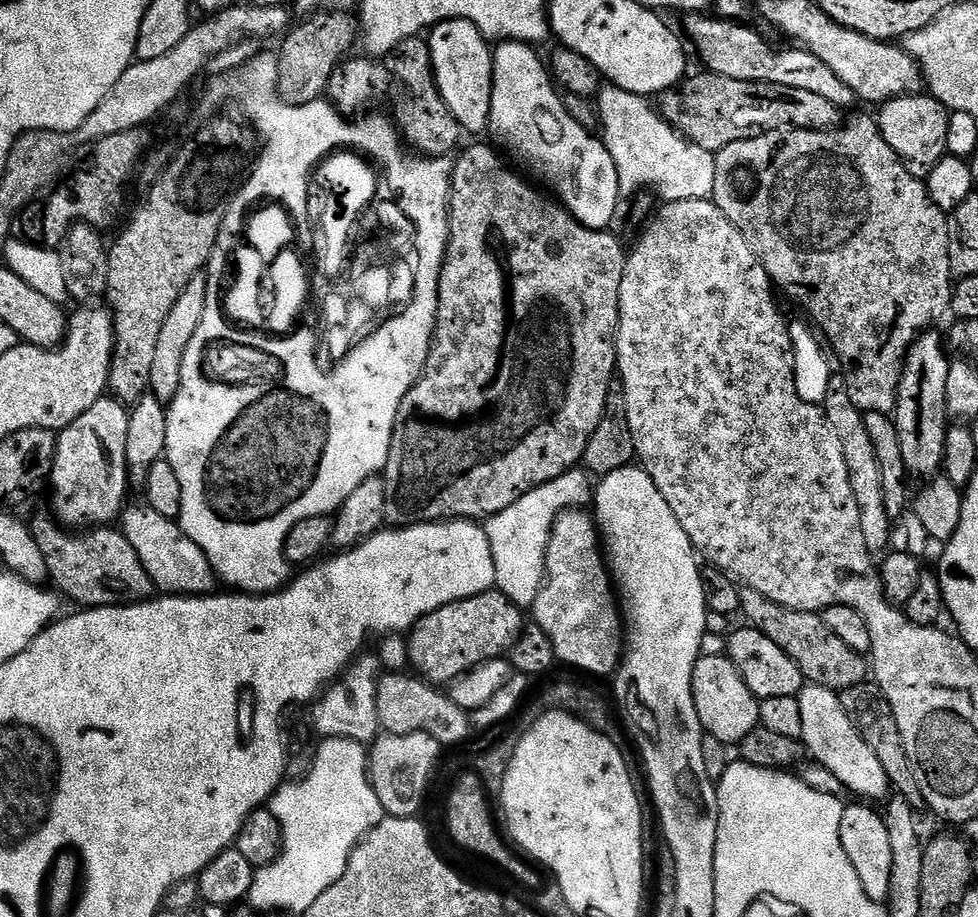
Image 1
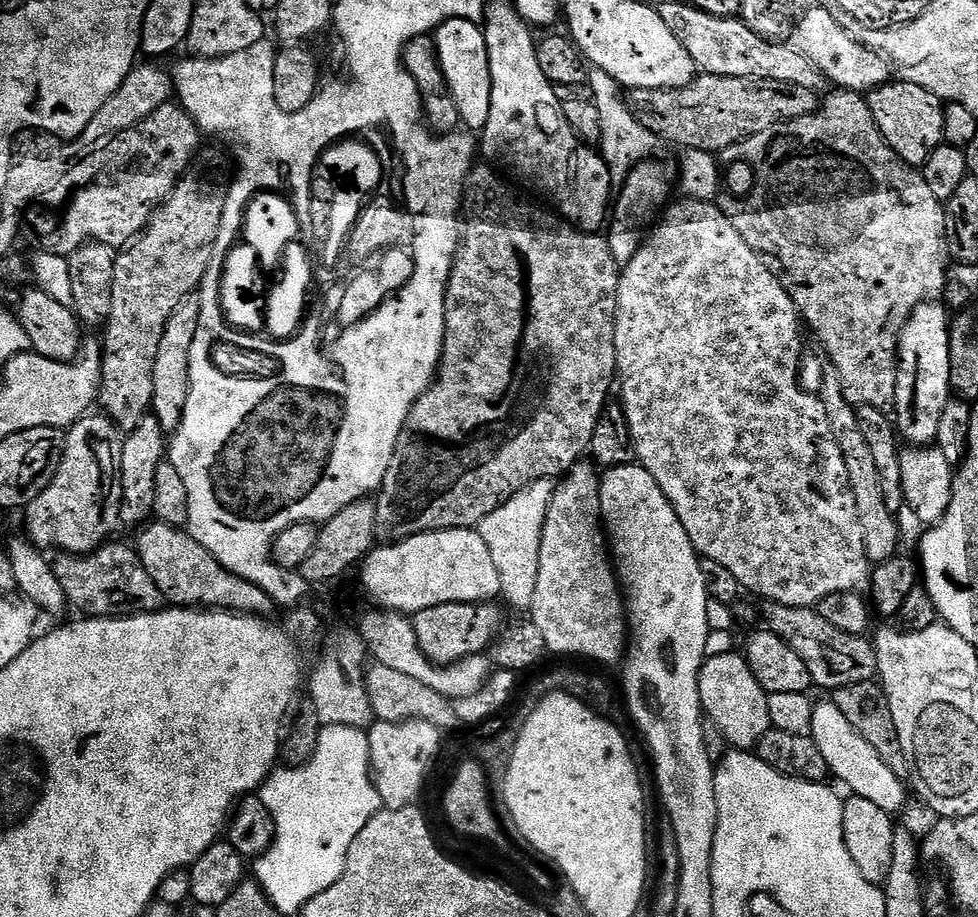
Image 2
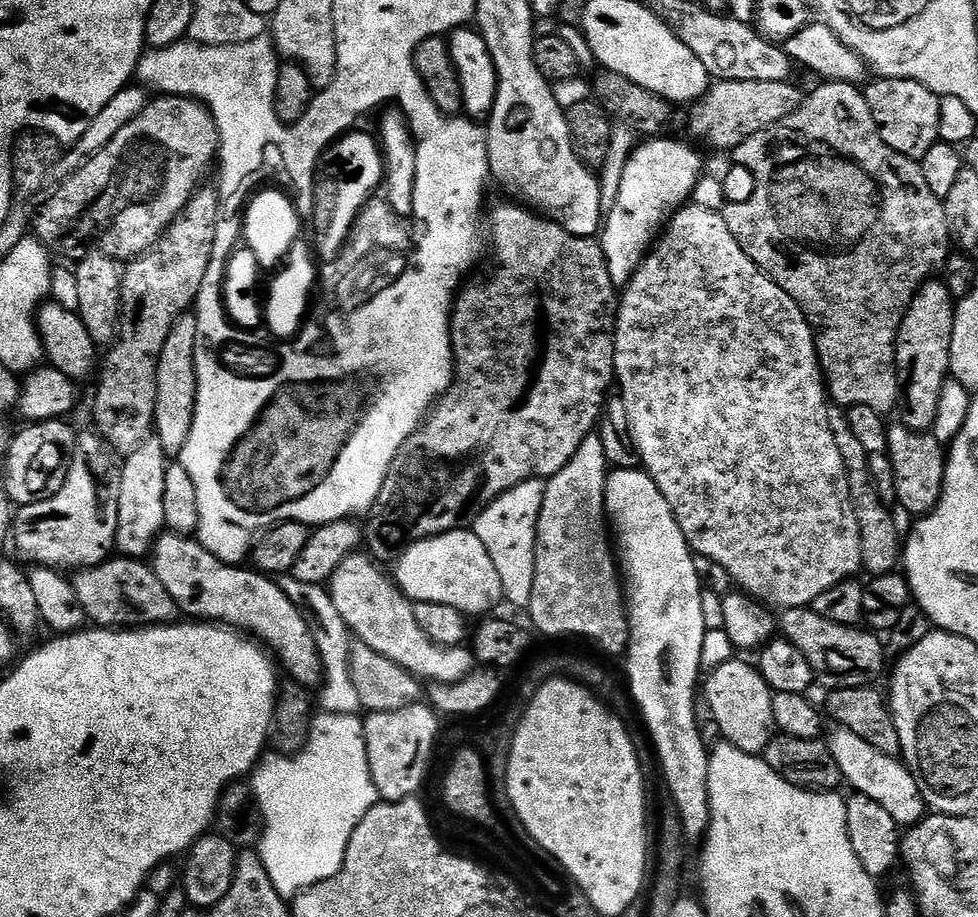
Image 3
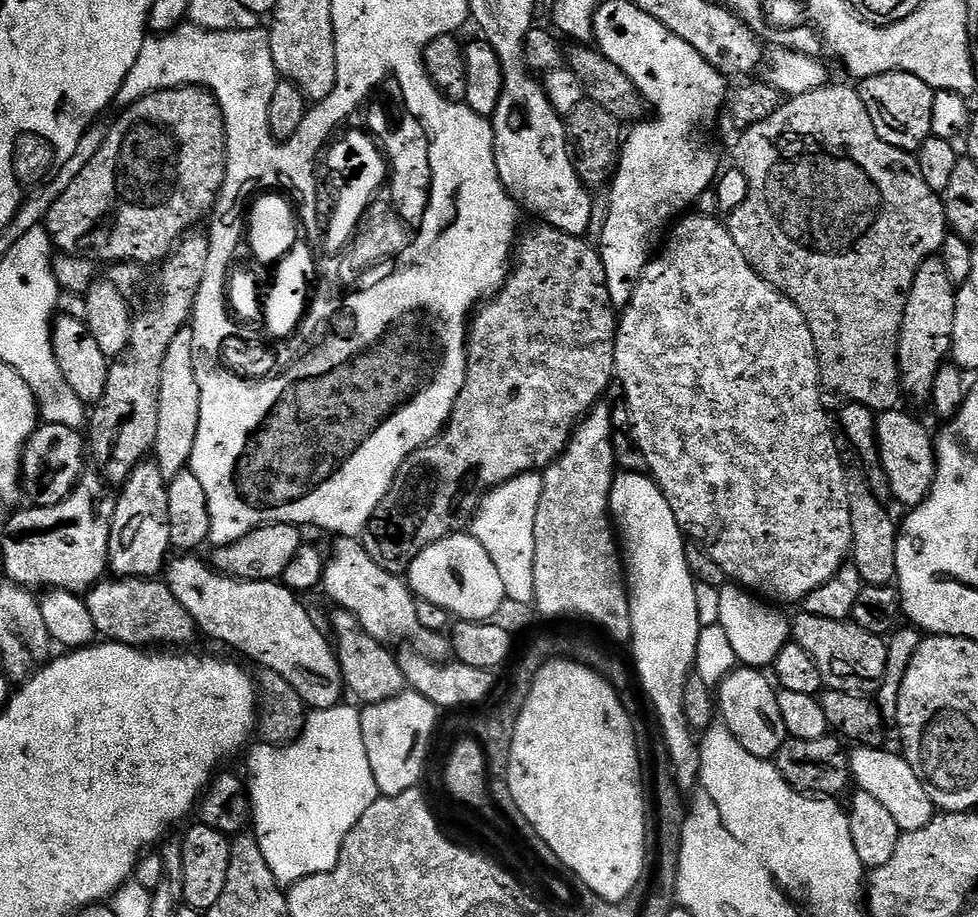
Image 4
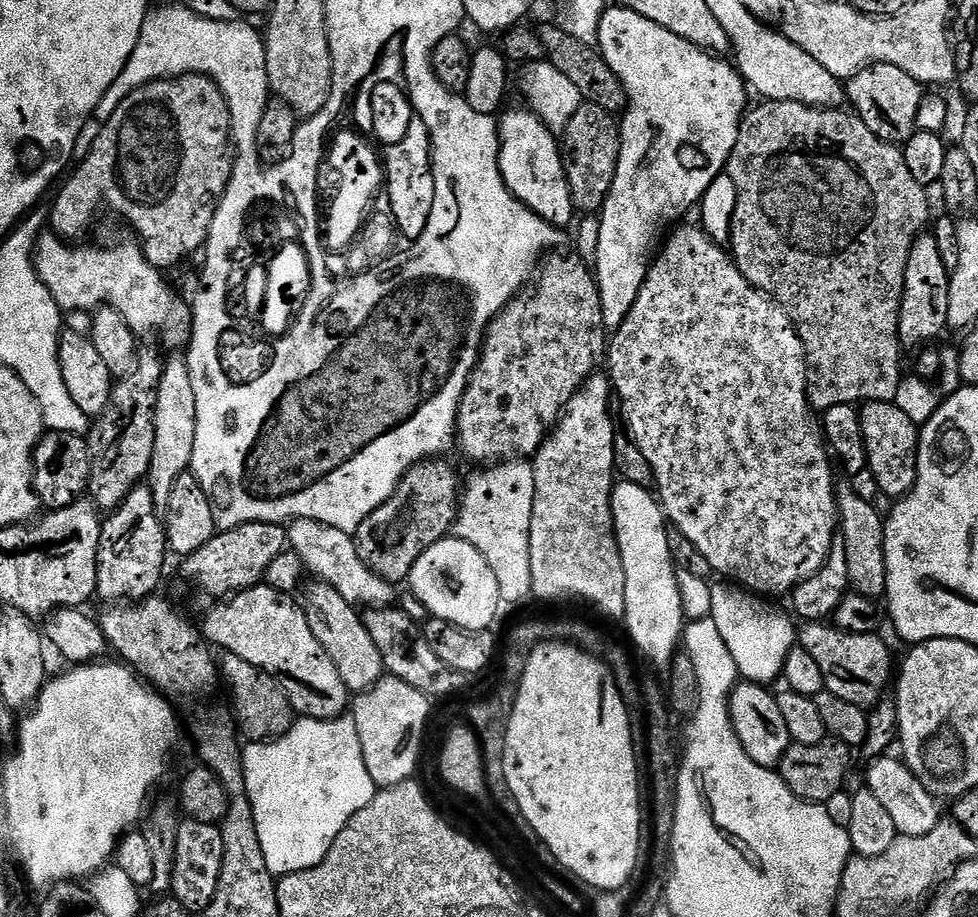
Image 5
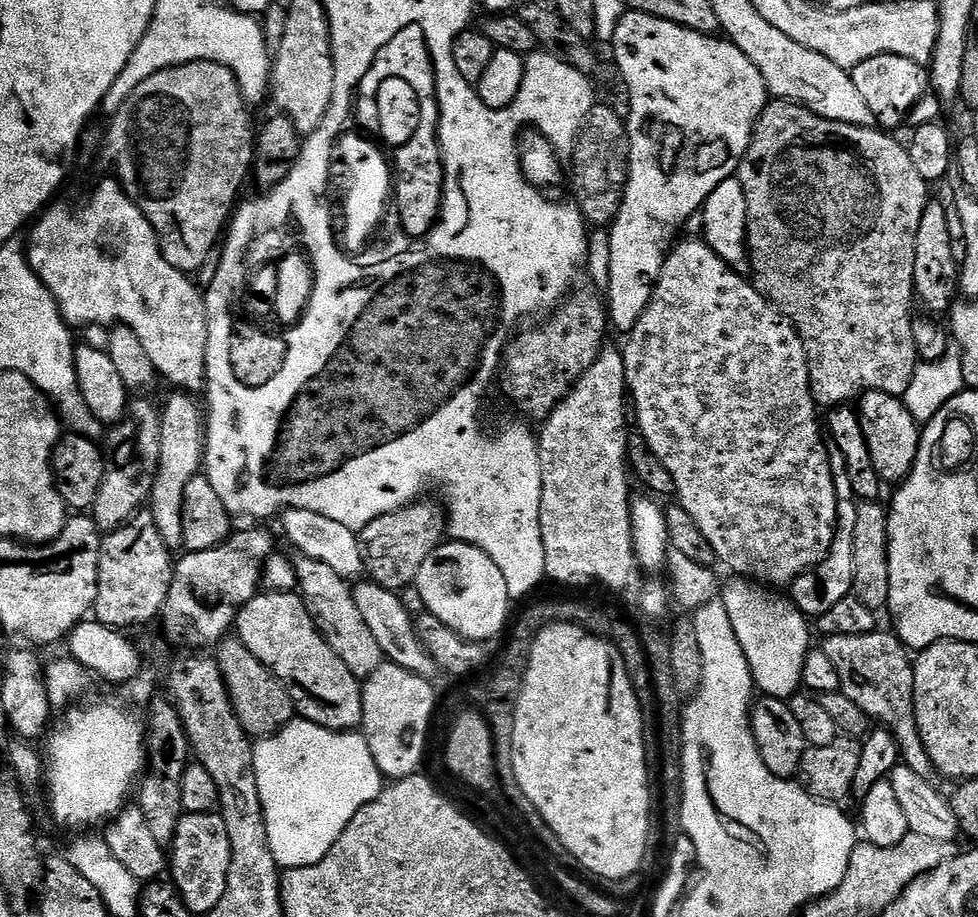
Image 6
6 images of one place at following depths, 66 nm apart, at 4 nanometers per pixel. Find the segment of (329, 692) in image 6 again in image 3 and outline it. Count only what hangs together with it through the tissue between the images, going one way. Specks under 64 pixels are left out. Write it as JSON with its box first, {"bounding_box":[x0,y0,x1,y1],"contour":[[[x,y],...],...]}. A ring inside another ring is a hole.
{"bounding_box":[150,534,324,690],"contour":[[[162,534],[156,539],[156,547],[150,553],[150,567],[156,573],[158,582],[162,582],[166,594],[174,598],[177,609],[183,615],[184,612],[188,615],[185,617],[196,622],[215,622],[221,626],[235,628],[255,638],[265,649],[270,650],[282,668],[284,663],[285,670],[292,675],[291,679],[305,689],[312,690],[312,687],[315,689],[321,683],[324,663],[320,657],[320,647],[316,645],[315,631],[307,615],[296,608],[290,602],[290,598],[286,598],[286,594],[275,579],[248,566],[228,564],[225,560],[210,554],[210,550],[203,548],[199,540],[175,534]]]}

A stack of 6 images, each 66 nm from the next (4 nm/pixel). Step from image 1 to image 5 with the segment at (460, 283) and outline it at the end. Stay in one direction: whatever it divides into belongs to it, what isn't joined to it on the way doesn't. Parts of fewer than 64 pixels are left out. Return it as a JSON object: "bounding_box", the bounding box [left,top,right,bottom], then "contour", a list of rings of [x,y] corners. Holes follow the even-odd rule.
{"bounding_box":[354,254,610,581],"contour":[[[579,254],[555,256],[539,269],[534,283],[525,287],[496,316],[486,333],[486,343],[464,392],[458,417],[458,448],[460,444],[470,459],[480,463],[477,465],[535,457],[546,437],[559,424],[572,395],[593,376],[603,360],[605,363],[610,332],[604,326],[603,298],[596,273]],[[444,458],[420,461],[413,465],[404,479],[400,481],[396,493],[382,507],[374,510],[374,514],[365,518],[360,528],[355,529],[354,539],[360,549],[361,558],[383,580],[407,581],[412,575],[412,567],[418,562],[418,558],[422,554],[426,554],[426,550],[430,550],[430,546],[445,539],[453,531],[460,515],[461,503],[462,480],[456,477],[455,470],[444,461]]]}

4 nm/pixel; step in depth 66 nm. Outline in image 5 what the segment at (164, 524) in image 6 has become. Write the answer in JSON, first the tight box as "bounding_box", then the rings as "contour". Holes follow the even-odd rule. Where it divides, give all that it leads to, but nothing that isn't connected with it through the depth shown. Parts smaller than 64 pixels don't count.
{"bounding_box":[150,359,198,502],"contour":[[[169,359],[165,363],[160,388],[156,393],[158,406],[156,407],[156,437],[150,487],[156,493],[157,501],[164,502],[171,497],[176,479],[191,469],[194,438],[198,430],[198,402],[195,401],[194,382],[187,363],[183,359],[172,361]]]}

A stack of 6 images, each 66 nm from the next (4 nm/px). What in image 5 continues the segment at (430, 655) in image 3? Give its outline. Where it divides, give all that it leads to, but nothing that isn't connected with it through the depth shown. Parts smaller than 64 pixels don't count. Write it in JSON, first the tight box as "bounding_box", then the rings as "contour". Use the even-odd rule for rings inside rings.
{"bounding_box":[287,520,396,608],"contour":[[[293,520],[287,525],[288,541],[291,551],[298,553],[304,559],[304,565],[309,573],[317,572],[323,583],[334,586],[346,602],[357,606],[387,608],[396,596],[393,581],[383,580],[376,575],[368,563],[360,556],[360,549],[351,531],[335,528],[317,520]]]}

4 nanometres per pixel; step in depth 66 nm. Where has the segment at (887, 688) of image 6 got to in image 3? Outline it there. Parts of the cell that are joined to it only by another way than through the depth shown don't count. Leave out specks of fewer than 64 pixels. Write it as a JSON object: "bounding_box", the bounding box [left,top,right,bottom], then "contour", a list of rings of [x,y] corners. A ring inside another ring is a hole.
{"bounding_box":[778,607,886,689],"contour":[[[811,607],[783,609],[778,616],[778,628],[783,639],[791,640],[798,650],[802,650],[802,654],[806,654],[813,677],[819,683],[821,680],[825,689],[867,688],[875,685],[876,679],[884,672],[886,644],[871,630],[860,626],[838,626],[812,611]]]}

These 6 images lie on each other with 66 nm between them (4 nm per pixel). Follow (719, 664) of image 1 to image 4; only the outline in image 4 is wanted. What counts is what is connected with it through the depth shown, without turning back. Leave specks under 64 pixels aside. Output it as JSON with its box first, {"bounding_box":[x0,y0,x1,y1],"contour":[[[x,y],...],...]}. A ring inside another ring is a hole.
{"bounding_box":[718,666,790,761],"contour":[[[747,666],[733,668],[732,673],[718,685],[718,716],[723,727],[728,728],[730,734],[738,738],[738,742],[742,742],[742,746],[748,753],[760,760],[771,761],[790,737],[786,730],[786,722],[782,722],[782,710],[778,710],[777,689],[773,681],[769,677],[768,681],[764,675],[765,673],[759,668]]]}

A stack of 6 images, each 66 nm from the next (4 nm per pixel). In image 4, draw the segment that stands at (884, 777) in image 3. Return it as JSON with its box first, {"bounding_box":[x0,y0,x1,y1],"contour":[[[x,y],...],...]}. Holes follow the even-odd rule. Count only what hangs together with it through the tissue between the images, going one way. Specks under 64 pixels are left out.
{"bounding_box":[850,746,934,832],"contour":[[[856,746],[851,749],[850,763],[852,766],[852,780],[859,791],[866,794],[874,794],[886,810],[894,817],[894,822],[898,822],[901,832],[910,830],[922,830],[932,821],[934,815],[934,796],[926,790],[926,786],[920,781],[918,775],[910,766],[910,762],[905,760],[903,755],[896,756],[889,750],[878,748],[865,748]]]}

